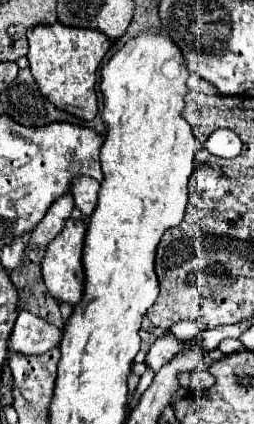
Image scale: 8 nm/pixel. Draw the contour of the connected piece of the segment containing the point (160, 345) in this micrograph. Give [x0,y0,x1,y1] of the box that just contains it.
[147,335,199,373]

